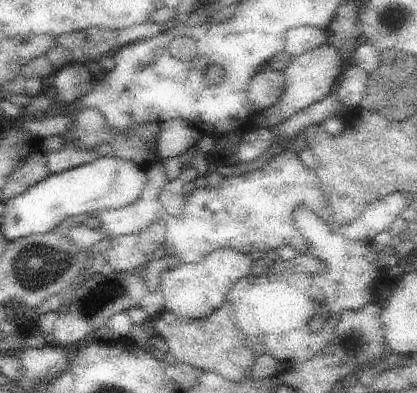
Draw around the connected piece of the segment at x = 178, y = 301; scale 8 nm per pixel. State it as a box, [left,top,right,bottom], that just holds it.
[159,248,255,318]

